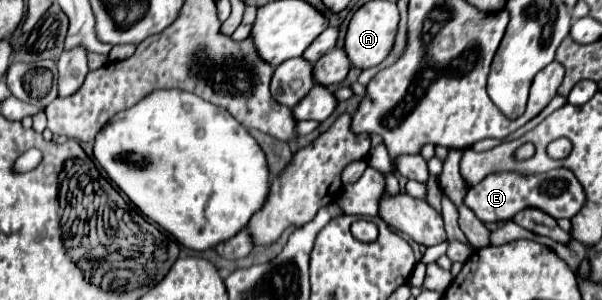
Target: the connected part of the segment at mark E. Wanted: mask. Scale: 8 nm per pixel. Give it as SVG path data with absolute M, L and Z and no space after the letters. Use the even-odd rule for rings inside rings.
M555 169L547 173L521 175L515 171L489 173L479 185L469 187L463 201L483 223L509 221L523 209L539 209L555 219L571 219L585 203L585 191L569 169Z

